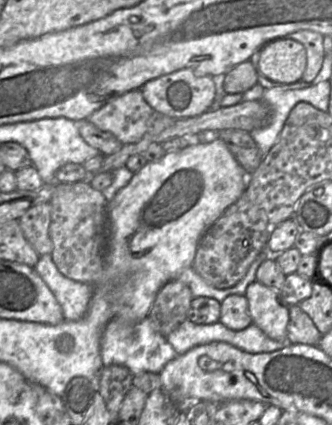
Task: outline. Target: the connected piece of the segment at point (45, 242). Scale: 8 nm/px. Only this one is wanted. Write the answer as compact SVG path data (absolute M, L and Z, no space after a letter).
M42 203L29 208L19 219L20 227L30 245L42 256L53 252L53 242L49 234L51 223L50 203Z

